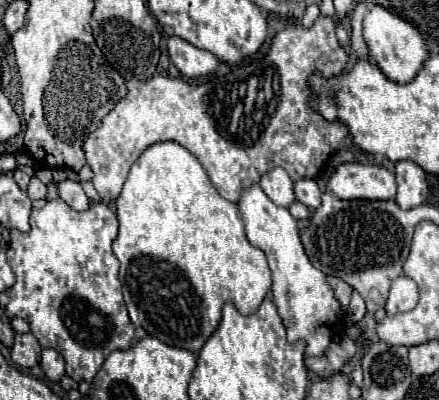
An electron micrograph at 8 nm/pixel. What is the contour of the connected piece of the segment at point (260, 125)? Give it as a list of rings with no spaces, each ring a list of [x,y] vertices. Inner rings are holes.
[[[318,17],[316,23],[310,29],[304,29],[300,25],[290,25],[284,31],[280,31],[272,39],[272,47],[268,55],[264,57],[262,69],[244,69],[236,67],[228,75],[216,79],[206,79],[200,83],[188,83],[184,79],[174,79],[170,75],[158,73],[152,79],[138,83],[128,81],[128,95],[122,99],[112,113],[108,113],[102,119],[102,125],[96,133],[88,135],[84,141],[84,151],[88,165],[94,171],[94,187],[104,203],[116,201],[116,197],[122,191],[122,185],[128,177],[128,171],[132,163],[154,143],[160,141],[174,141],[186,147],[190,153],[198,157],[202,167],[206,169],[210,181],[214,183],[216,191],[226,197],[232,203],[238,203],[244,189],[256,185],[260,181],[260,175],[270,171],[272,167],[282,167],[288,171],[292,181],[300,179],[314,179],[326,159],[338,151],[348,137],[346,123],[326,121],[318,111],[310,105],[310,87],[308,77],[312,73],[320,73],[326,79],[336,77],[344,71],[348,55],[340,47],[336,33],[334,33],[334,19],[330,17]]]

